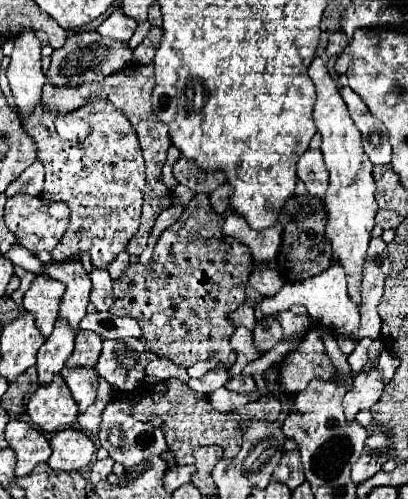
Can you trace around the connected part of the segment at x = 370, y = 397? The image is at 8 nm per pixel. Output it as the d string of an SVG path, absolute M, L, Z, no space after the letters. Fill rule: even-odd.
M359 372L353 376L353 388L345 394L343 398L343 410L347 420L355 420L355 414L359 410L367 410L371 408L383 392L383 380L381 380L381 372Z

